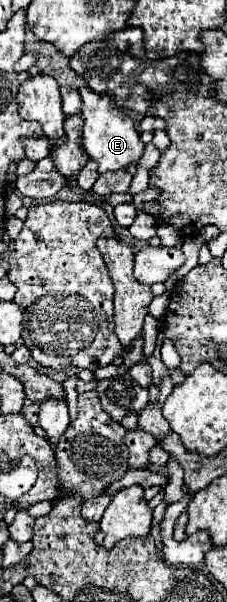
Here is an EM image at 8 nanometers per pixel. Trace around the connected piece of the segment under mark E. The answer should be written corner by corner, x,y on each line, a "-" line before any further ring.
81,88
79,94
83,100
81,116
85,122
81,128
81,144
89,154
89,158
99,164
97,172
105,174
111,170
121,170
129,164
137,164
139,158
143,156
145,144
139,142
139,132
135,130
133,120
125,112
115,108
107,94
95,94
89,88

